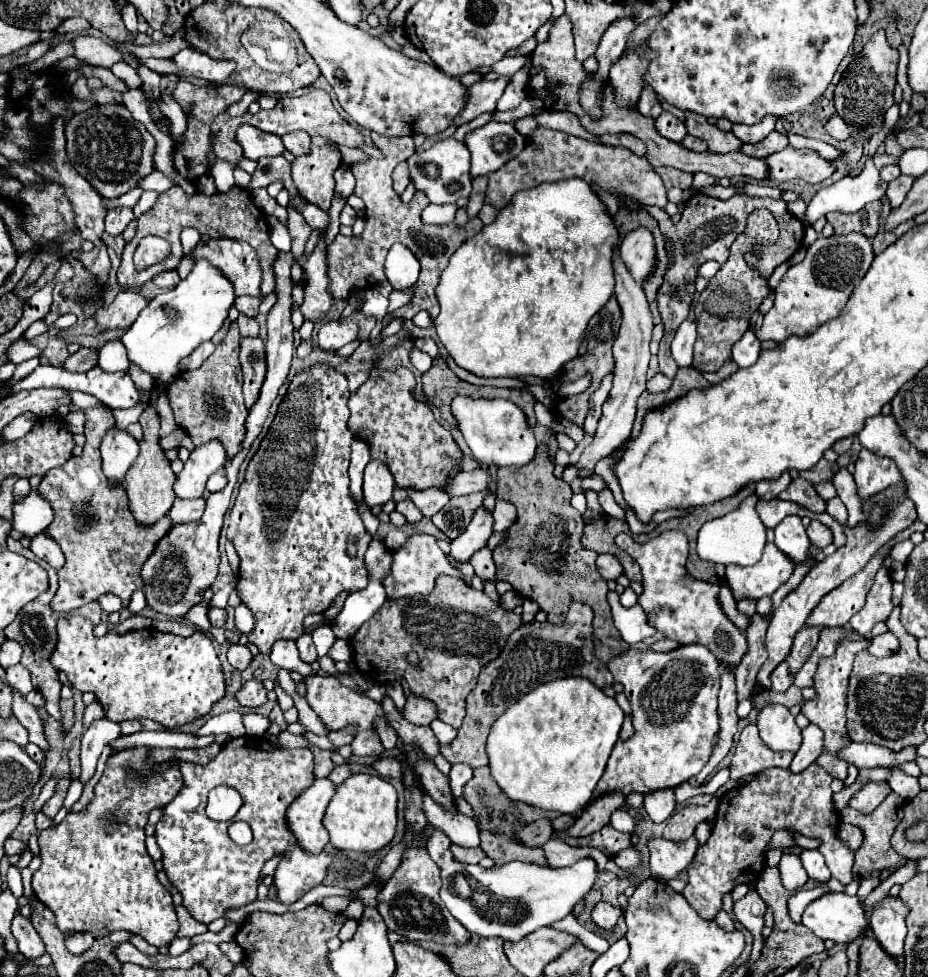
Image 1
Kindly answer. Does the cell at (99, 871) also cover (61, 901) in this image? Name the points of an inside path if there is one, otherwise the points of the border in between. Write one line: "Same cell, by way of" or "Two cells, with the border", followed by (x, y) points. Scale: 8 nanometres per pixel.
Same cell, by way of (79, 893)

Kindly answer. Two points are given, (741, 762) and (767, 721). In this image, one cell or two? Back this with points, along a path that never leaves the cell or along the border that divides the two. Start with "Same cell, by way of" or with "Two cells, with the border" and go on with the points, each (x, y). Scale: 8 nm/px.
Two cells, with the border (755, 723), (759, 729), (759, 736), (769, 749), (775, 751), (775, 753), (792, 752), (795, 754)

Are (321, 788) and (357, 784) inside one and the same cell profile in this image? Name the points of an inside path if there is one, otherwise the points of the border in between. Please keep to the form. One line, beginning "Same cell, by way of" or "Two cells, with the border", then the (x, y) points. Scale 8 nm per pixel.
Two cells, with the border (329, 842), (329, 833), (326, 827), (324, 827), (323, 818), (330, 801), (336, 794), (337, 786)

